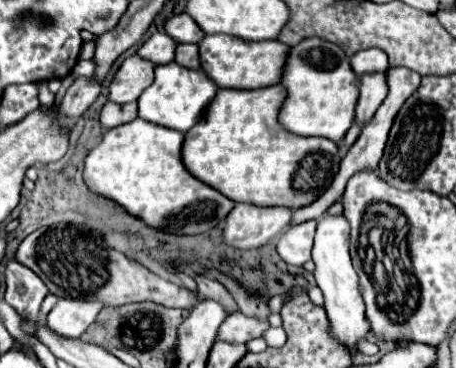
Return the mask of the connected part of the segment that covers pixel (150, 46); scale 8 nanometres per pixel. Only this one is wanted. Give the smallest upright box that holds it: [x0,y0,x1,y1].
[139,32,177,64]

